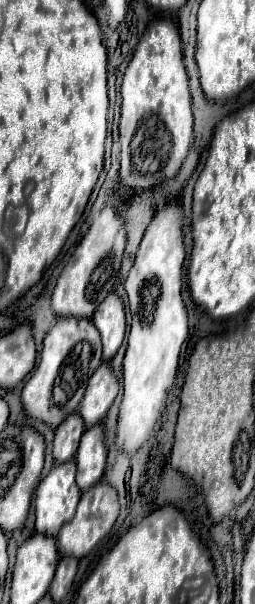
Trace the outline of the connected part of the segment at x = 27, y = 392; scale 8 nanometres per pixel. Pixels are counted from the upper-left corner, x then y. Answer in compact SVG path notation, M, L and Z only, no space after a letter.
M58 319L48 331L42 347L42 359L22 389L24 411L52 427L58 427L66 415L72 415L82 401L90 375L102 363L102 343L98 329L90 319Z

